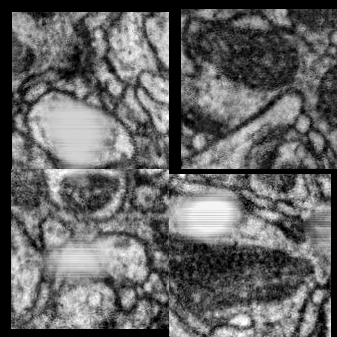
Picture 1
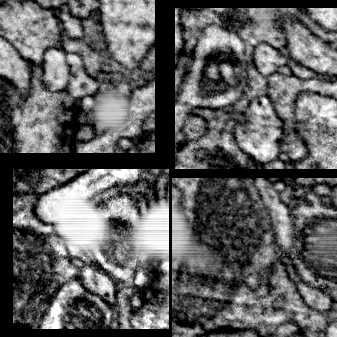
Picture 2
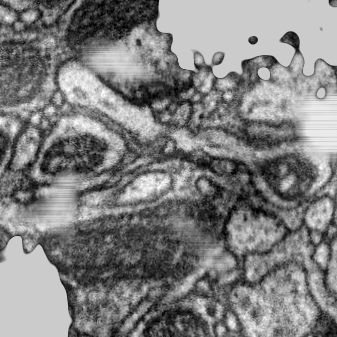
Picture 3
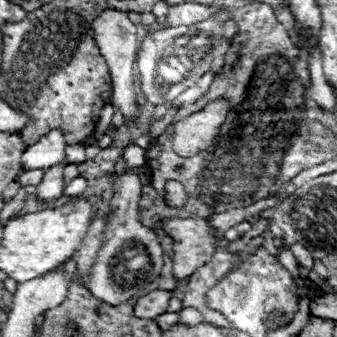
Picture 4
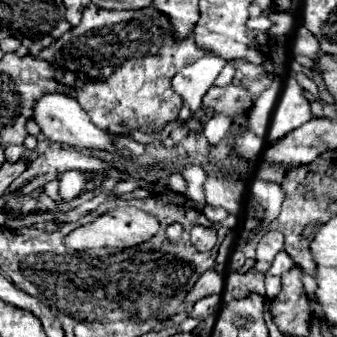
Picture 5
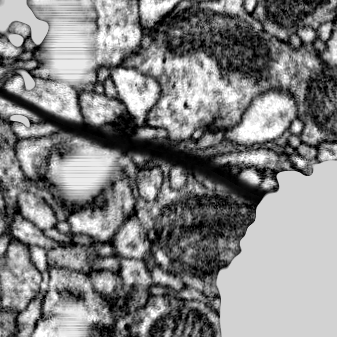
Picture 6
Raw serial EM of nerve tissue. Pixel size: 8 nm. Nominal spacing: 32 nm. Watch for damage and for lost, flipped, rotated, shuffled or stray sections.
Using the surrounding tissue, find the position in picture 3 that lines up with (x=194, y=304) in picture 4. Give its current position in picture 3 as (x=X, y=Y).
(x=308, y=255)

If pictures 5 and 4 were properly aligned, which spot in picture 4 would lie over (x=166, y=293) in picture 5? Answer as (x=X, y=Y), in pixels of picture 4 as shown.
(x=240, y=191)

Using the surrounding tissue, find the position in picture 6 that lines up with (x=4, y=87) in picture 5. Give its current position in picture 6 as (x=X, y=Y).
(x=317, y=85)

